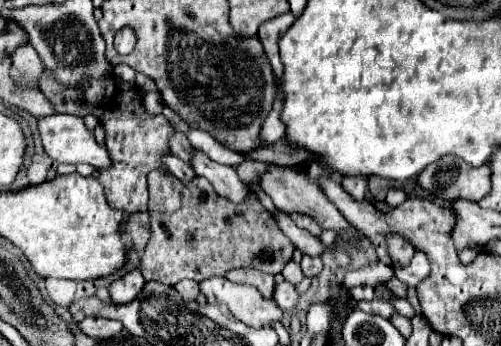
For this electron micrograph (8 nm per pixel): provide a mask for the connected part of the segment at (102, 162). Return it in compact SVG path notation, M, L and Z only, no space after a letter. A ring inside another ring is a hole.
M58 113L52 115L50 119L38 119L38 131L42 137L44 151L56 161L56 163L88 163L96 169L108 169L112 167L112 159L108 155L108 149L104 145L98 145L94 139L94 133L86 129L82 117L78 115L68 115L68 113Z

